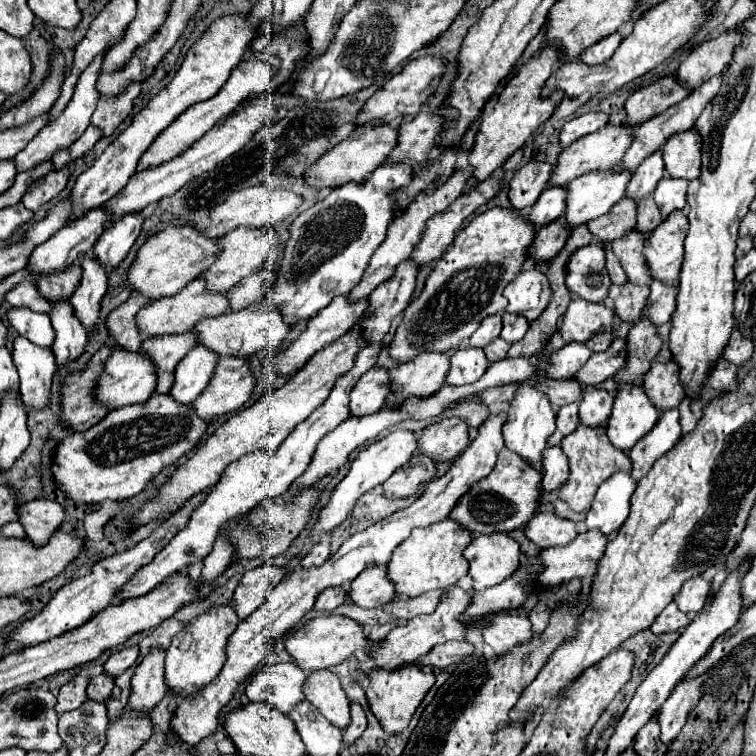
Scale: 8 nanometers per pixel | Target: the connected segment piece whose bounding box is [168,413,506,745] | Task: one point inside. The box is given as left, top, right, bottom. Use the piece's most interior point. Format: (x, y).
(293, 598)

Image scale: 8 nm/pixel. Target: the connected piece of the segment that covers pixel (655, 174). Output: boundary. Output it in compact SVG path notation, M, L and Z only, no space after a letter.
M660 151L648 155L644 163L632 173L632 179L628 183L626 193L634 199L642 199L644 195L650 195L656 189L656 183L664 177L664 161Z

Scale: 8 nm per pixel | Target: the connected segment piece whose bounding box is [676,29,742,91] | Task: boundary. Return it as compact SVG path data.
M730 29L720 37L696 47L678 67L676 81L686 91L694 91L700 83L724 71L732 61L732 51L740 43L740 31Z

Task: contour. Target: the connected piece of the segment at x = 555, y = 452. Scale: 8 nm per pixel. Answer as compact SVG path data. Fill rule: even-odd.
M548 447L542 455L542 489L554 491L568 477L568 459L560 447Z

